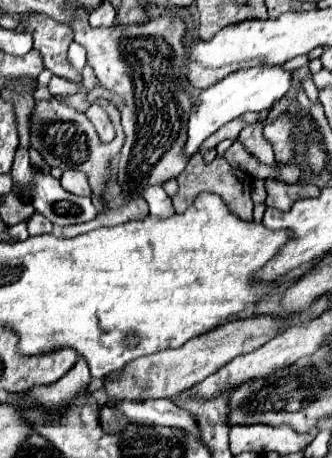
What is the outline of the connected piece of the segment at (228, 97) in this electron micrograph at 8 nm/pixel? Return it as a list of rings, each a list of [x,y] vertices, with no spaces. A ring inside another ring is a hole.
[[[260,65],[260,67],[250,67],[250,69],[240,69],[236,73],[230,73],[228,77],[224,77],[216,85],[204,89],[198,95],[198,103],[190,115],[186,153],[194,155],[200,147],[200,143],[206,137],[210,137],[226,121],[232,121],[246,111],[260,113],[260,111],[270,109],[280,97],[286,95],[290,85],[292,85],[292,71],[286,71],[282,65]]]

